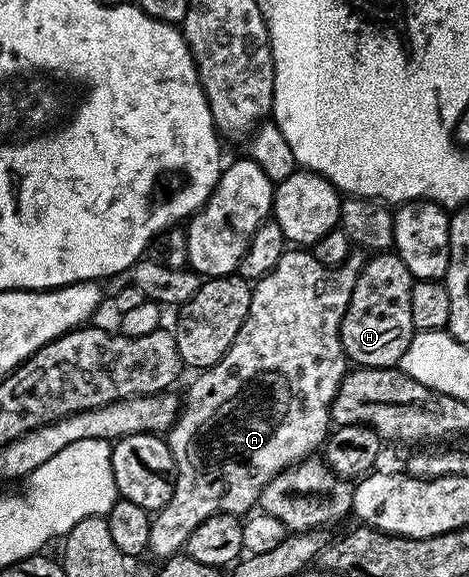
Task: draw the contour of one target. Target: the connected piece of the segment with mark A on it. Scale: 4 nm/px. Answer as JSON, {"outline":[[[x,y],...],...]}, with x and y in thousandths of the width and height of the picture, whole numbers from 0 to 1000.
{"outline":[[[642,428],[618,430],[586,456],[582,468],[569,477],[561,477],[539,494],[535,511],[535,532],[527,539],[527,553],[518,567],[510,567],[510,581],[501,581],[501,594],[475,615],[467,629],[458,629],[446,640],[431,640],[418,648],[420,653],[403,667],[394,688],[390,681],[390,700],[377,718],[377,731],[356,752],[360,780],[377,804],[377,835],[369,841],[369,861],[348,877],[341,886],[328,887],[322,896],[322,934],[318,936],[316,957],[328,958],[337,969],[354,969],[384,960],[401,939],[401,931],[435,901],[461,889],[488,889],[499,893],[522,893],[550,873],[557,853],[567,837],[582,827],[591,827],[614,813],[618,806],[631,806],[635,799],[657,794],[661,789],[687,776],[693,759],[706,749],[706,711],[710,693],[723,678],[727,660],[740,645],[740,620],[736,603],[727,593],[727,562],[731,546],[740,539],[740,525],[748,525],[748,504],[757,504],[757,490],[765,484],[770,466],[783,451],[780,440],[770,435],[755,435],[744,440],[729,459],[691,459],[672,449],[665,437]]]}

